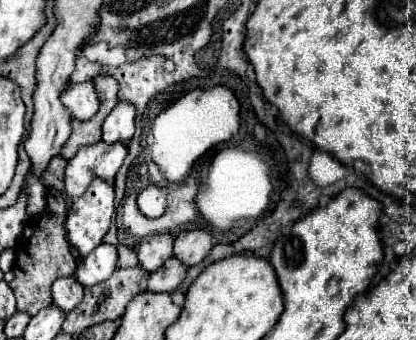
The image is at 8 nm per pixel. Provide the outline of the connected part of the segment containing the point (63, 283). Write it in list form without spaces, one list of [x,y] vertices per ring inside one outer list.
[[[63,276],[53,282],[53,304],[65,312],[71,312],[83,296],[83,286],[75,276]]]

